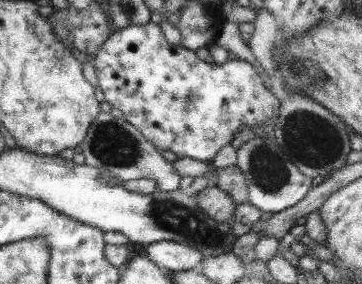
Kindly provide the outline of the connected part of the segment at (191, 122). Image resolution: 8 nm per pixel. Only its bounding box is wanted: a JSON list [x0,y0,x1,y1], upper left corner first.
[93,19,281,161]

